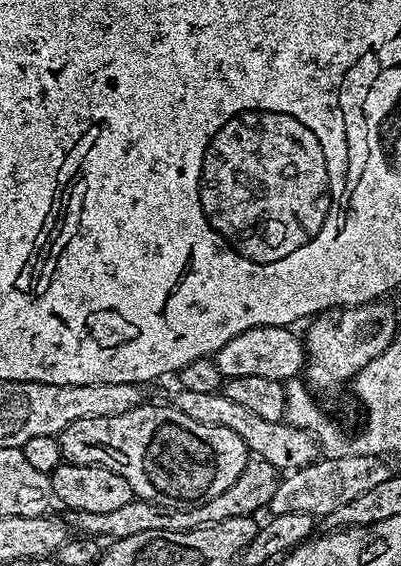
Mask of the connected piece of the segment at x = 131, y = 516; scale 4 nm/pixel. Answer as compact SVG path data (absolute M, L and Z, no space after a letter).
M258 458L248 459L245 470L229 490L217 494L204 504L194 506L164 506L150 504L147 500L133 499L129 506L120 506L118 510L109 510L109 514L89 514L88 512L68 511L65 520L76 533L86 534L91 538L110 538L120 540L129 538L132 534L145 534L145 530L189 530L190 528L209 528L217 522L225 522L229 518L242 516L254 517L270 505L273 494L277 494L277 486L281 479L280 469L273 467L269 462Z

